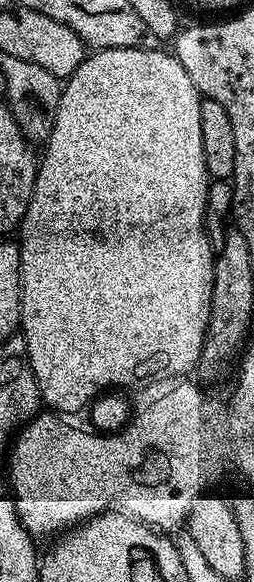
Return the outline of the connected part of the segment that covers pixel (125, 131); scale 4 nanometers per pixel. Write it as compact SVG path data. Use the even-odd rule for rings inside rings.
M113 48L113 49L112 49L112 50L97 50L97 51L94 51L94 52L91 52L91 53L88 53L88 54L87 54L87 55L86 55L86 57L84 57L84 59L83 59L83 62L82 62L82 63L81 63L81 65L80 65L80 66L79 66L79 67L77 67L77 69L75 69L75 70L74 70L74 72L73 72L73 73L71 73L71 76L70 76L70 78L68 78L68 79L66 79L66 82L65 82L65 85L64 85L64 86L63 86L63 87L62 87L62 94L61 94L61 96L60 96L60 102L59 102L59 107L58 107L58 108L57 108L57 110L56 110L56 118L55 118L55 123L54 123L54 124L53 124L53 128L52 128L52 132L51 132L51 134L50 134L50 136L49 136L49 137L48 137L48 138L47 138L47 140L46 140L46 143L45 143L45 145L44 145L44 146L43 146L43 147L42 147L42 150L41 150L41 157L40 157L40 158L39 158L39 159L38 159L38 162L37 162L37 169L36 169L36 171L35 171L35 187L34 187L34 188L33 188L33 192L32 192L32 193L31 193L31 199L30 199L30 200L29 200L29 204L28 204L28 205L27 205L27 211L26 211L26 212L25 212L25 216L24 216L24 217L23 217L23 220L22 220L22 222L20 222L20 223L19 223L19 225L18 225L18 227L17 227L17 241L18 241L18 244L19 244L19 281L20 281L20 283L21 283L21 293L20 293L20 296L19 296L19 305L20 305L20 308L19 308L19 325L20 325L20 327L21 327L21 337L22 337L22 338L23 338L23 339L24 339L24 340L25 340L25 344L26 344L26 345L27 345L27 359L29 359L29 361L30 361L30 362L31 362L31 367L32 367L32 368L33 368L33 372L34 372L34 373L35 373L35 379L36 379L36 380L37 380L37 384L38 384L38 385L39 385L39 397L40 397L40 399L42 399L42 401L43 401L43 402L44 402L44 403L46 403L46 405L47 405L47 402L48 402L48 404L49 404L49 405L51 405L51 406L48 406L48 407L50 407L50 409L51 409L51 410L52 410L52 411L55 411L55 412L58 412L58 413L59 413L59 414L60 414L60 415L63 415L63 416L75 416L75 415L71 415L71 414L75 414L75 413L77 413L77 412L78 412L78 410L83 410L83 411L86 411L86 410L87 410L87 409L88 409L88 407L90 407L90 406L91 406L91 404L92 404L92 402L93 402L93 401L94 401L94 400L95 400L95 399L96 399L96 398L98 398L98 397L99 397L99 396L100 396L100 395L102 395L102 394L103 394L103 393L104 393L104 392L107 392L107 391L110 391L110 390L111 390L111 389L112 389L112 388L123 388L123 387L119 387L119 386L127 386L127 385L129 385L129 384L130 384L130 382L139 382L139 381L141 381L141 380L142 380L142 378L151 378L151 377L153 377L153 376L154 376L154 374L183 374L183 375L179 375L179 376L187 376L187 375L190 375L190 374L187 374L187 373L189 373L189 372L190 372L190 370L192 370L192 371L194 371L194 370L195 370L195 369L196 369L196 367L198 367L198 365L199 365L199 357L200 357L200 356L201 356L201 348L202 348L202 347L203 347L203 341L204 341L204 340L205 340L205 336L206 336L206 335L207 335L207 325L208 325L208 324L209 324L209 312L210 312L210 311L211 311L211 293L212 293L212 292L213 292L213 276L214 276L214 275L215 275L215 256L216 256L216 251L214 251L214 250L212 250L212 248L211 248L211 241L210 241L210 240L209 240L209 236L208 236L208 235L207 235L207 187L208 187L208 185L209 185L209 175L208 175L208 172L207 172L207 169L206 169L206 168L205 168L205 152L204 152L204 151L203 151L203 149L202 149L202 148L201 148L201 104L202 104L202 103L203 103L203 98L202 98L202 97L201 97L201 95L200 95L200 92L199 92L199 90L198 90L198 89L197 89L197 87L196 87L196 86L195 86L195 85L194 85L194 84L193 84L193 80L189 80L189 72L185 72L185 68L181 68L181 64L180 64L180 63L179 63L179 61L177 61L177 59L175 59L175 56L174 56L174 53L171 53L171 52L168 52L168 51L167 51L167 54L166 54L166 52L165 52L165 51L163 51L163 50L162 50L162 48L156 48L156 49L153 49L153 50L138 50L138 49L137 49L137 48Z

